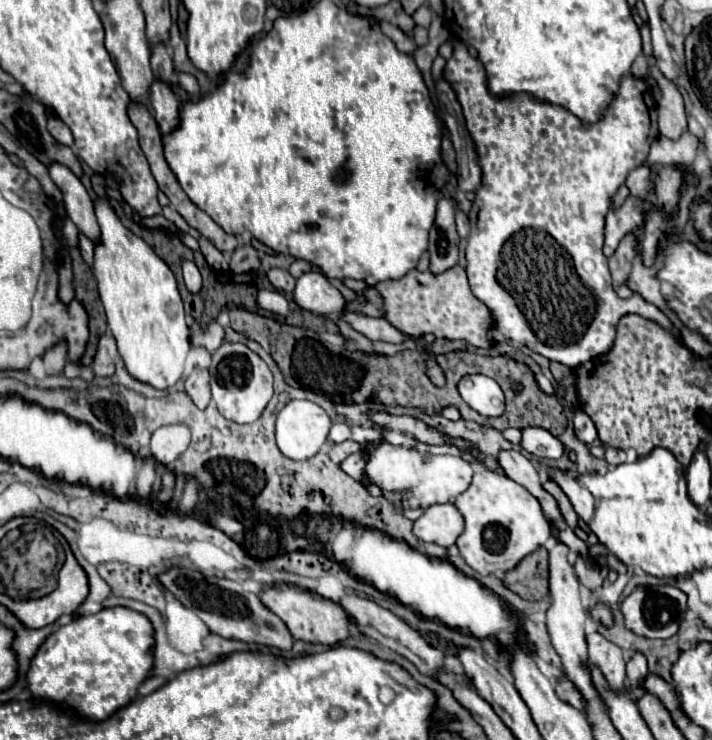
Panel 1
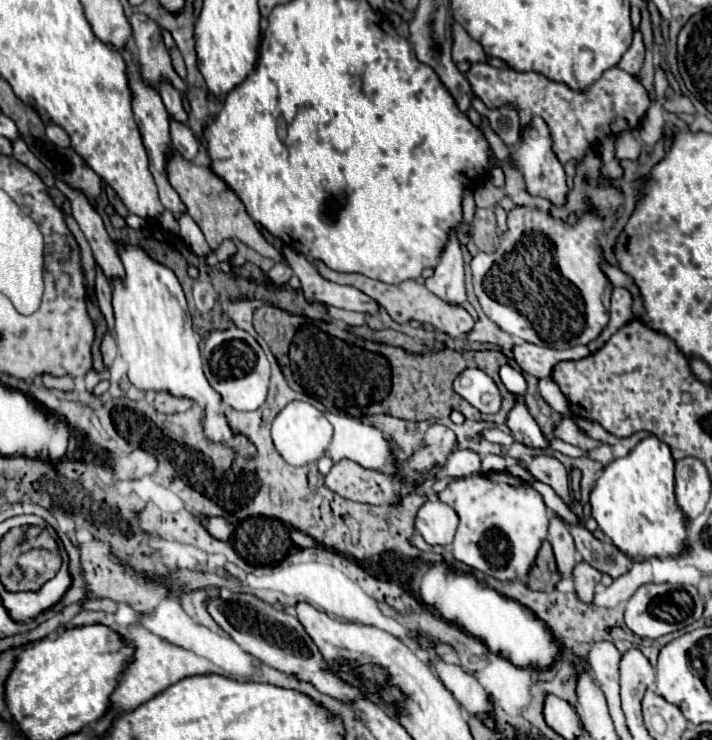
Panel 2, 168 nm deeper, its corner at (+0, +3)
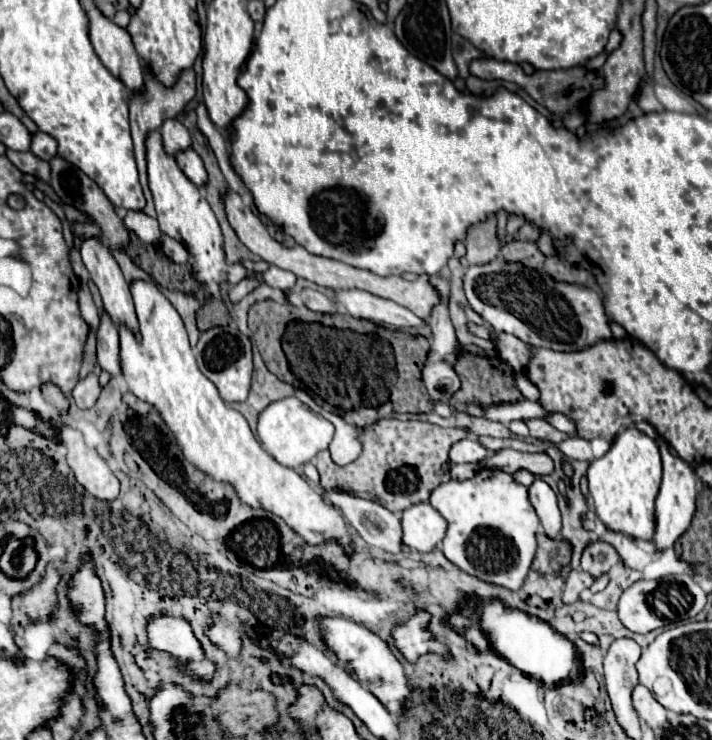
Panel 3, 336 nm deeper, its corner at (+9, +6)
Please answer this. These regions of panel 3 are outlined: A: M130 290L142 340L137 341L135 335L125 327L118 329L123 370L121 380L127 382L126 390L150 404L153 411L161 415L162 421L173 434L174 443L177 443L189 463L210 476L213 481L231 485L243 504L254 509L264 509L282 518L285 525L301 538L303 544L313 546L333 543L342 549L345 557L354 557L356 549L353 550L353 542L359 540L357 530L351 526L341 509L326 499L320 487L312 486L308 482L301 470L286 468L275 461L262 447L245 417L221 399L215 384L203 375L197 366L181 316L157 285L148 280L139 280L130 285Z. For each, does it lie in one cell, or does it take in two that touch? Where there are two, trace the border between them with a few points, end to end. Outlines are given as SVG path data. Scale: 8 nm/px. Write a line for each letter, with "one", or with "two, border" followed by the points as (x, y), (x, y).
A: one

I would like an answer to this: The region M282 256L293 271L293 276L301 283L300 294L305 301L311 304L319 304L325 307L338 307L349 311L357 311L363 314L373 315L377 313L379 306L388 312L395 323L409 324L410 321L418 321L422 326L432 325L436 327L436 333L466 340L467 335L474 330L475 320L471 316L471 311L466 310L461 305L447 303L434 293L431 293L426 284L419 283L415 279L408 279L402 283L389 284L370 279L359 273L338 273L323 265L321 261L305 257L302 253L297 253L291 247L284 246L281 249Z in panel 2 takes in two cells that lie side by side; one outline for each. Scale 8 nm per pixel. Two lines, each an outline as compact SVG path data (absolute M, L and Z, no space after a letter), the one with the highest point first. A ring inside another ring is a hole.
M291 247L281 249L282 256L301 283L300 294L305 301L325 307L338 307L349 311L373 315L379 305L374 299L351 286L339 285L322 277L311 259Z
M313 260L312 262L314 267L318 269L318 272L322 274L322 277L328 279L328 281L339 283L339 285L354 287L368 295L368 297L371 297L371 299L374 299L377 305L388 312L388 316L395 323L409 324L412 320L418 321L424 327L426 325L436 327L434 330L436 333L441 332L442 335L458 340L461 340L460 337L466 340L467 335L474 330L475 320L472 318L470 310L466 310L461 305L447 303L442 298L431 293L426 288L426 284L419 283L415 279L408 279L397 284L389 284L377 281L377 279L370 279L370 277L365 277L365 275L360 275L359 273L338 273L323 265L321 261Z

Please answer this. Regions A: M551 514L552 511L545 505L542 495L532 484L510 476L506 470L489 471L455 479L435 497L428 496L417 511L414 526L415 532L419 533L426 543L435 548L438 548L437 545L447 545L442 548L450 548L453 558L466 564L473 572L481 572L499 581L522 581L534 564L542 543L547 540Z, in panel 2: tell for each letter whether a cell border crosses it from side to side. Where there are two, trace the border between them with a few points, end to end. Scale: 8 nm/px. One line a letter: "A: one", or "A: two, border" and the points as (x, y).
A: two, border (435, 496), (445, 502), (456, 513), (458, 518), (458, 524), (450, 547)

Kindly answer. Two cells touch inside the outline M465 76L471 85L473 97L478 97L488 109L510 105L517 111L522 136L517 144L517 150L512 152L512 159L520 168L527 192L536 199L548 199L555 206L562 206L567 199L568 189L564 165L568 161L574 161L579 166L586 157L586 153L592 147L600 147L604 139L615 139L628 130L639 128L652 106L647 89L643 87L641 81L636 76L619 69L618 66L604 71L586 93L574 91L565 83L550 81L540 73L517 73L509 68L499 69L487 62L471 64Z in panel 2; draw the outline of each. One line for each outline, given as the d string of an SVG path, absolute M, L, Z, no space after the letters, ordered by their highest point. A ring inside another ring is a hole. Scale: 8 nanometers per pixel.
M487 62L471 64L465 76L473 97L478 97L488 109L510 105L517 111L521 133L530 126L534 117L542 118L548 126L552 152L562 166L568 161L579 166L586 153L592 147L600 147L604 139L615 139L628 130L639 128L652 106L641 81L618 66L604 71L586 93L574 91L565 83L550 81L540 73L517 73Z
M534 117L530 126L523 131L517 150L512 152L512 159L520 168L522 179L525 180L525 187L530 195L536 199L548 199L555 206L562 206L568 192L565 169L554 156L551 146L547 123L542 118Z

